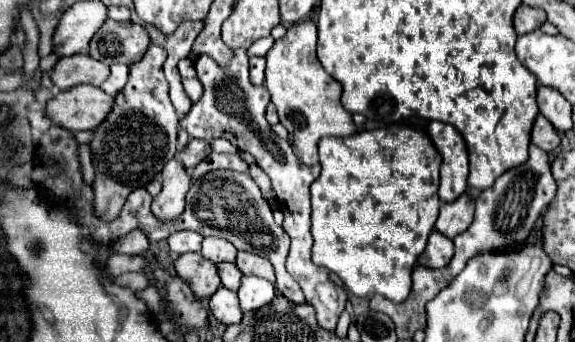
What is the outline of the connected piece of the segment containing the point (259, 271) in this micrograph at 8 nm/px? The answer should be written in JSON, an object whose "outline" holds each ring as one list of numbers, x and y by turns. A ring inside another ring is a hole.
{"outline":[[238,251,236,265,242,271,242,275,264,277,270,283,274,283,274,269,272,269,272,263,266,257,260,257,260,255,250,253,250,251]]}

